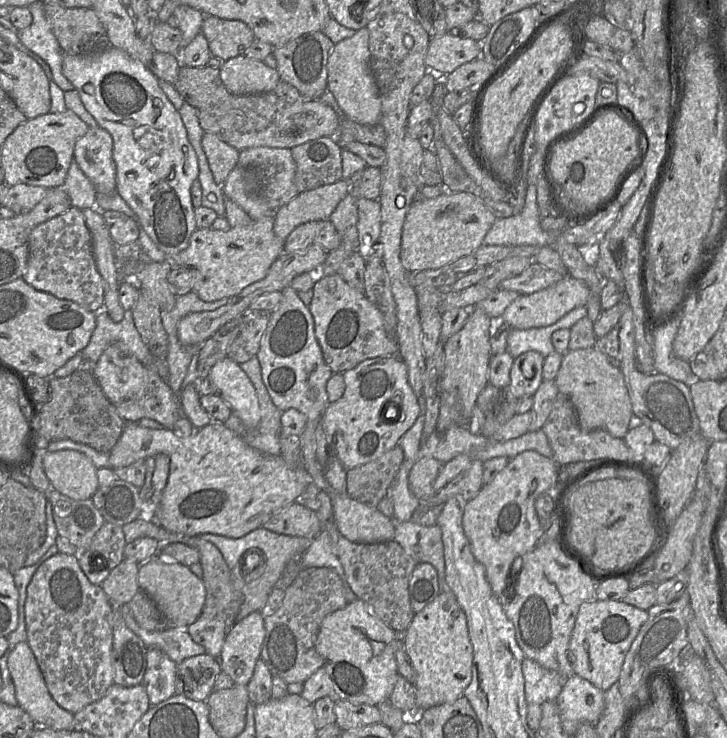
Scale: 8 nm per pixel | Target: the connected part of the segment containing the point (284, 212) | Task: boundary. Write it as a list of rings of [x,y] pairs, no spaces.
[[[339,180],[313,190],[297,194],[274,215],[274,232],[284,242],[299,225],[329,220],[339,202],[350,194],[350,183]]]

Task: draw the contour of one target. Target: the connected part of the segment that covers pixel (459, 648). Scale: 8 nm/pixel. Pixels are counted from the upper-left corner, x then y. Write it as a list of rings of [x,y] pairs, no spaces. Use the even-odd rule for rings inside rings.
[[[441,592],[429,605],[416,613],[403,633],[405,650],[416,671],[416,699],[419,711],[452,703],[463,696],[472,679],[473,645],[467,618],[455,594]]]

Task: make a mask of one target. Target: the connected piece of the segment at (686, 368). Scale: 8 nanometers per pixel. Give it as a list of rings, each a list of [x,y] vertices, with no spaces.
[[[677,317],[666,326],[660,327],[654,331],[655,372],[665,374],[672,379],[682,381],[689,385],[700,379],[693,373],[690,362],[681,360],[674,354],[674,340],[680,322],[681,317]]]

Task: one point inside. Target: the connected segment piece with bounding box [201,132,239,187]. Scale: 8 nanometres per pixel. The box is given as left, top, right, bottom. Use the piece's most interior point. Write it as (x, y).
(222, 158)

